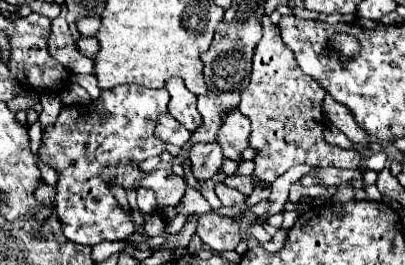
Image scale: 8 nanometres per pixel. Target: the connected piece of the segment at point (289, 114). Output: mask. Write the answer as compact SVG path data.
M268 16L262 18L262 26L264 36L256 46L250 84L246 90L242 90L242 100L238 106L252 120L250 148L256 152L254 176L260 182L272 184L278 176L296 164L310 164L316 168L358 168L362 158L360 152L344 150L324 140L324 90L316 84L314 78L300 70L292 50L280 42L280 30L270 22Z

